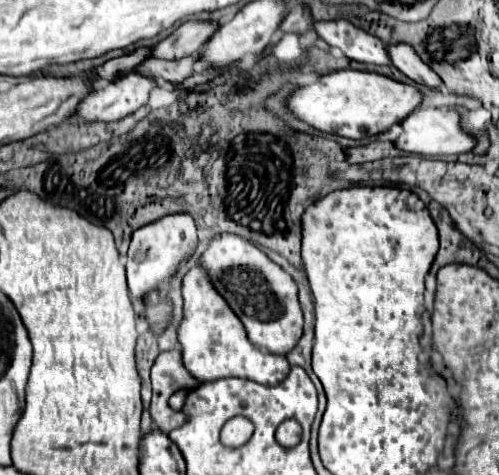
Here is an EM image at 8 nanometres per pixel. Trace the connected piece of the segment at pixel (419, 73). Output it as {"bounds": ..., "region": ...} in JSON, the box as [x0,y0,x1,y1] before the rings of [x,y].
{"bounds":[387,42,441,88],"region":[[[405,42],[391,44],[387,48],[389,48],[387,52],[391,58],[391,64],[395,68],[399,68],[405,76],[409,76],[417,84],[425,84],[429,88],[439,88],[441,78],[419,58],[419,54],[415,54],[415,48],[407,46]]]}

